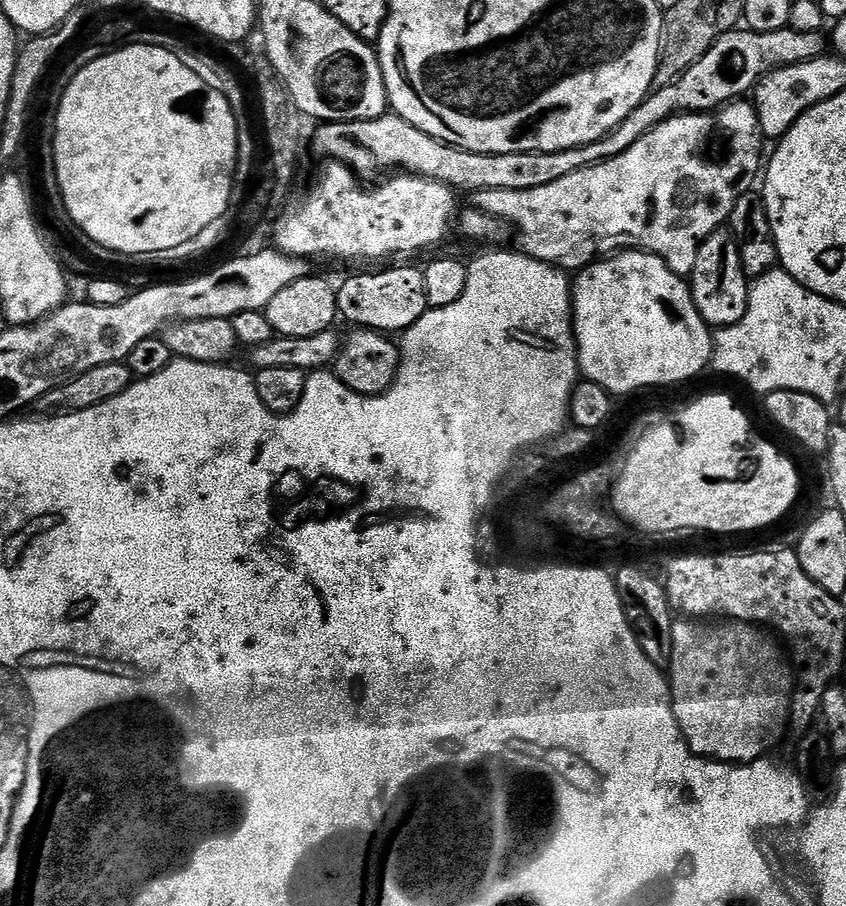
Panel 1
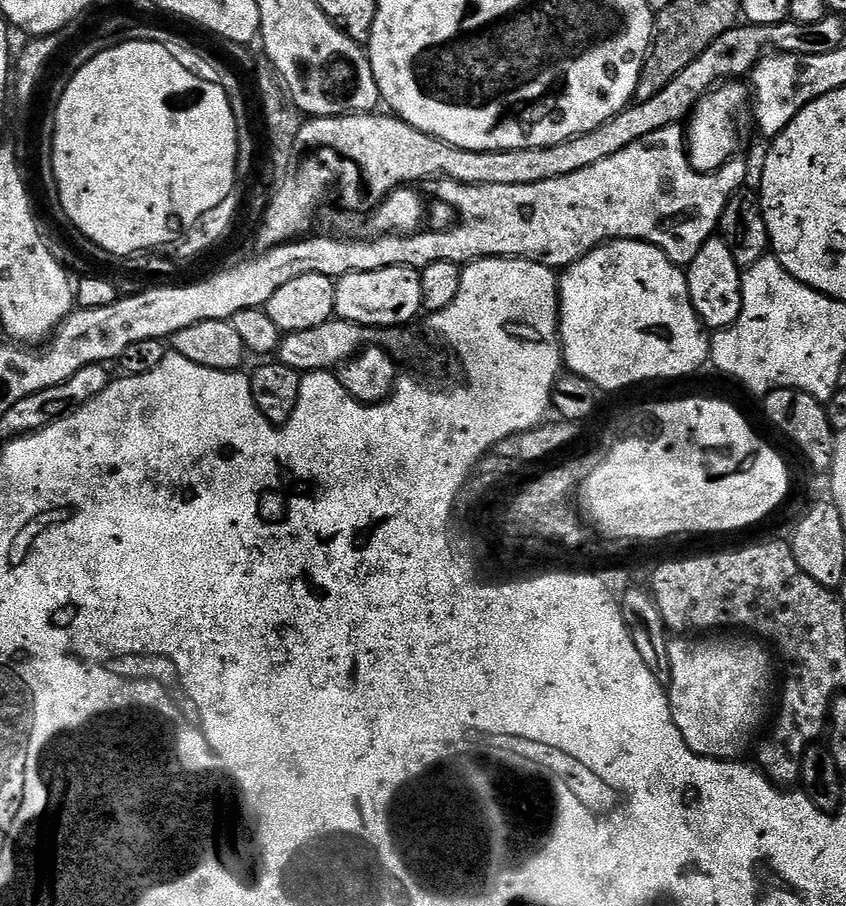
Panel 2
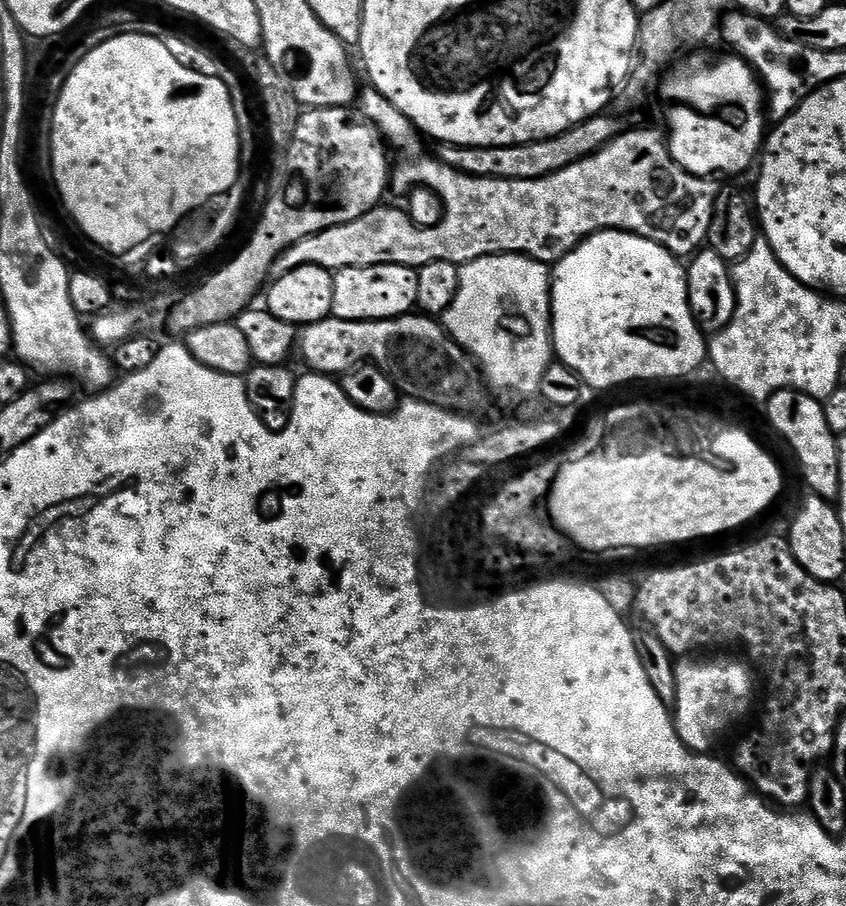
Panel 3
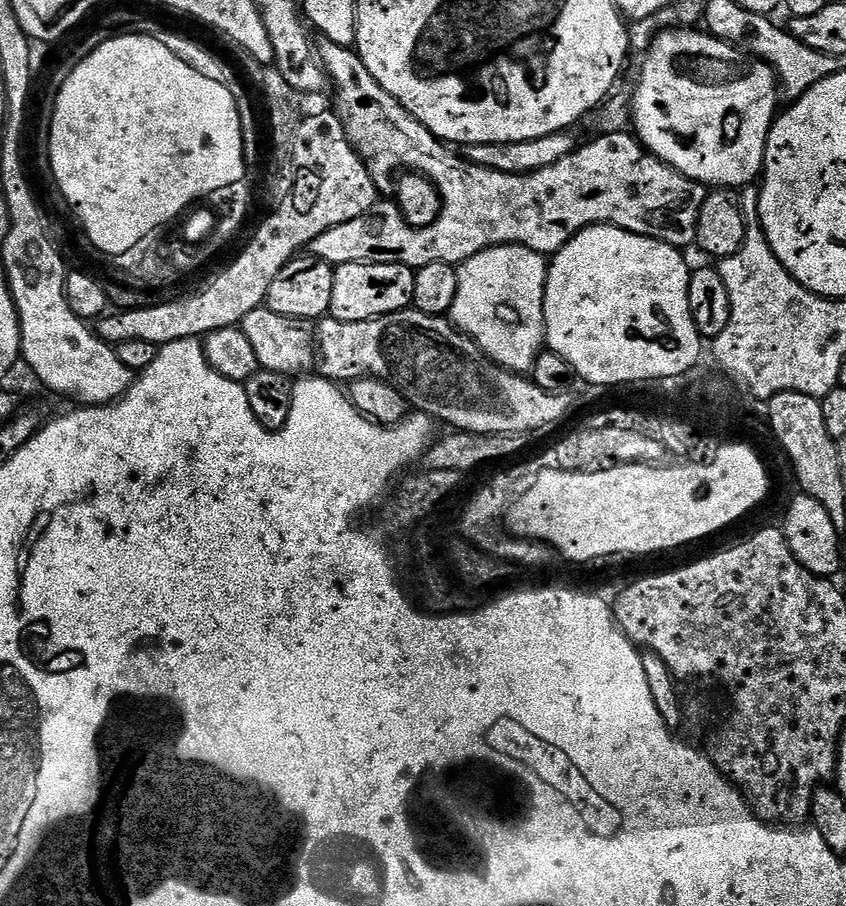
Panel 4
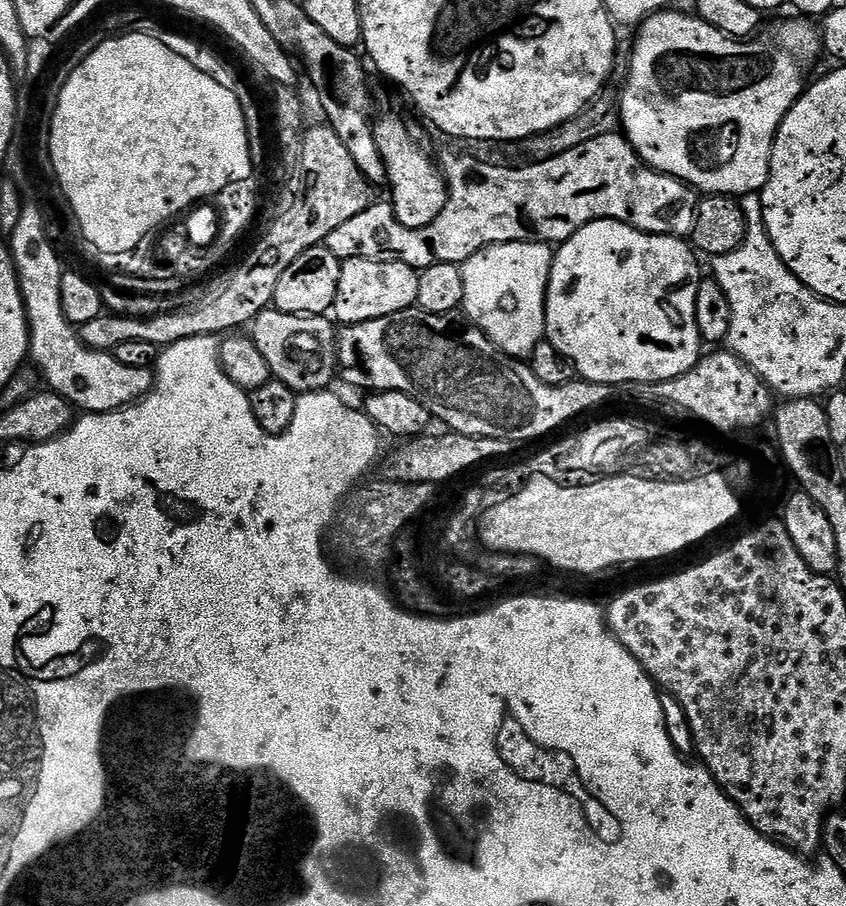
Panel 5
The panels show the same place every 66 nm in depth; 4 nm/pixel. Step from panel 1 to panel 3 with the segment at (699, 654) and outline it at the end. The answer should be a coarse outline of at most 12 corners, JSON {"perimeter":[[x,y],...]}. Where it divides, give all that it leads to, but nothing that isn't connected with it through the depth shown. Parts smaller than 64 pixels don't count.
{"perimeter":[[676,660],[678,738],[713,751],[752,700],[747,663]]}

